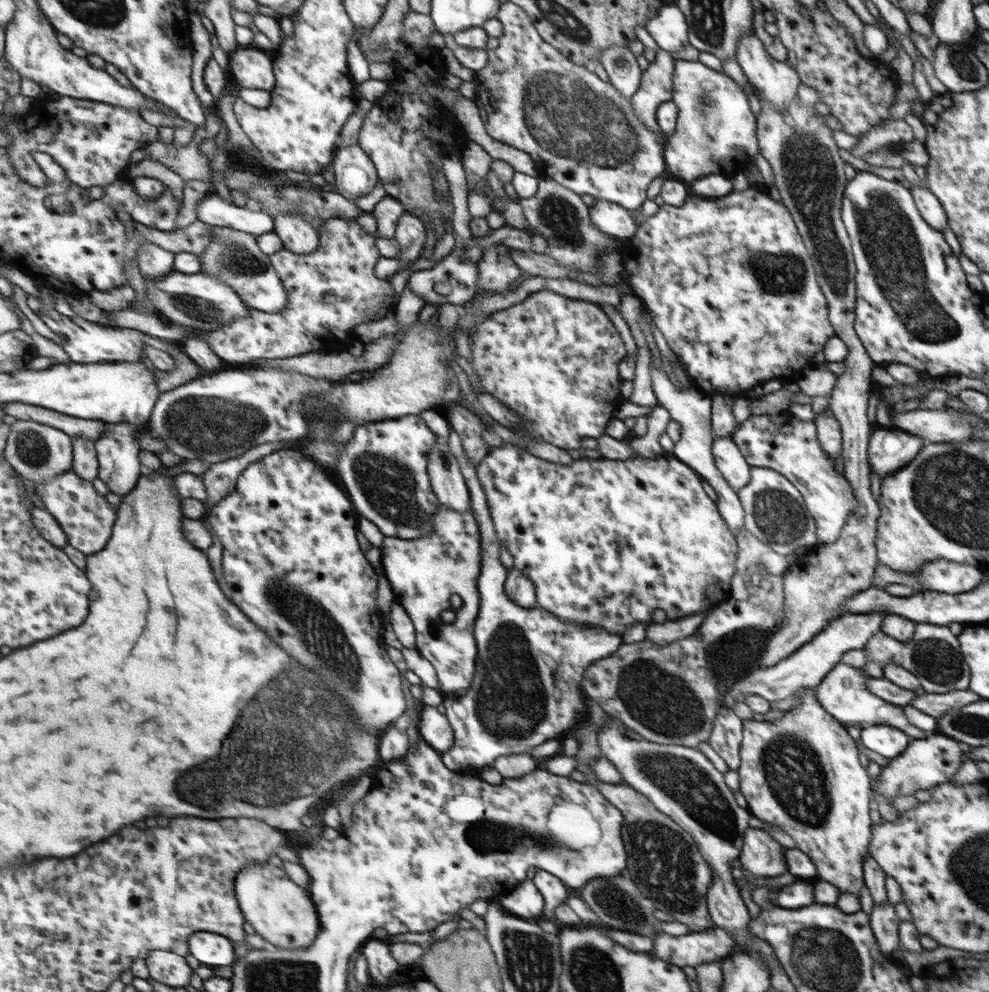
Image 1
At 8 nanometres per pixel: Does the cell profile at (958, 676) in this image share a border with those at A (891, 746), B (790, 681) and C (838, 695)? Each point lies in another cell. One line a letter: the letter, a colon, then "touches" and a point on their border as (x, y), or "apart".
A: apart
B: touches (857, 648)
C: touches (850, 664)

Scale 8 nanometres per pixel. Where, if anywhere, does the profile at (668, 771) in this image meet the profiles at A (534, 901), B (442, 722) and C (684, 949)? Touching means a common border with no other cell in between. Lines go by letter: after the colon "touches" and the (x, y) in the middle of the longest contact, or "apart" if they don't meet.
A: apart
B: apart
C: touches (727, 932)

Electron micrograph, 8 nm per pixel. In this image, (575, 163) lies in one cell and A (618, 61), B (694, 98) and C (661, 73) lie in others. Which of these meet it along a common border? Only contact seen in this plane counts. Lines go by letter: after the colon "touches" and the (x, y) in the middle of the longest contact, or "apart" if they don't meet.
A: touches (616, 89)
B: touches (663, 151)
C: touches (640, 119)

